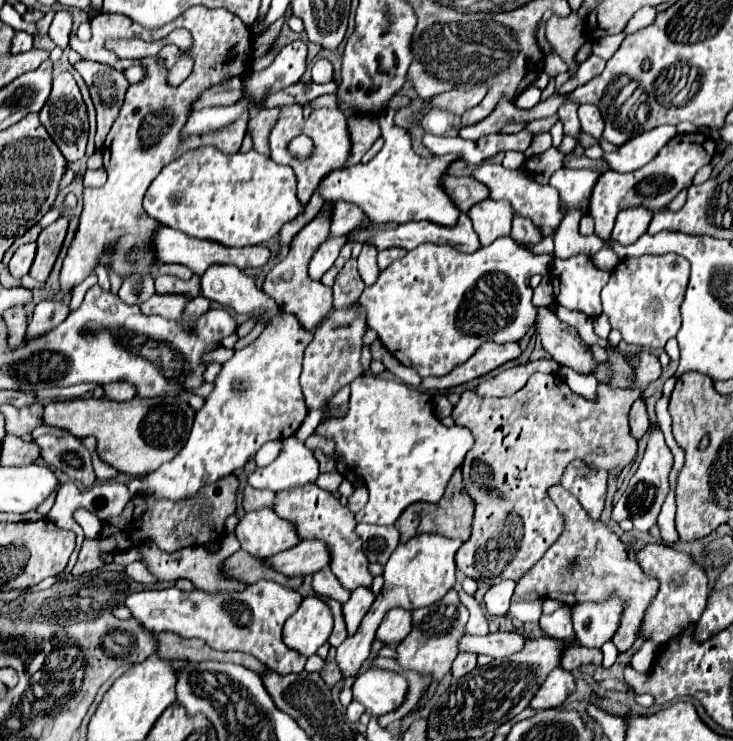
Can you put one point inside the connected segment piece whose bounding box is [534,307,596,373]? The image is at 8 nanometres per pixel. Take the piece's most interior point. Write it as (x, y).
(563, 343)

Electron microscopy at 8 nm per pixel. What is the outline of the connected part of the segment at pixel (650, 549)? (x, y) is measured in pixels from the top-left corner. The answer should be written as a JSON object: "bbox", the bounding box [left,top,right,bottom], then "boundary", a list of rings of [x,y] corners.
{"bbox":[636,543,710,645],"boundary":[[[646,543],[644,547],[636,549],[636,563],[648,577],[658,579],[660,583],[658,593],[652,597],[648,609],[644,611],[640,625],[642,637],[650,639],[654,645],[664,645],[672,635],[678,635],[682,627],[698,621],[704,613],[710,593],[710,589],[706,589],[706,575],[702,567],[696,565],[688,555],[656,543]]]}

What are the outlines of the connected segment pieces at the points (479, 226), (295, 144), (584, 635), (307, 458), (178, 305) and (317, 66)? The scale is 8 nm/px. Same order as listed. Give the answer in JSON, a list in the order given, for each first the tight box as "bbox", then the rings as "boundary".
[{"bbox":[468,201,514,245],"boundary":[[[480,201],[468,211],[468,215],[482,245],[490,245],[494,239],[510,235],[514,211],[508,201]]]},{"bbox":[288,137,314,159],"boundary":[[[296,137],[296,139],[292,139],[290,143],[288,143],[288,151],[292,153],[292,157],[296,157],[296,159],[304,159],[304,157],[310,157],[312,155],[312,149],[314,149],[314,145],[312,145],[312,139],[306,139],[306,137]]]},{"bbox":[572,599,622,647],"boundary":[[[612,599],[588,605],[582,603],[572,609],[572,621],[578,643],[582,647],[602,647],[606,641],[612,639],[614,631],[618,629],[622,603],[618,599]]]},{"bbox":[248,437,320,493],"boundary":[[[288,437],[278,459],[272,461],[268,467],[256,469],[248,477],[248,483],[256,489],[270,489],[278,493],[284,489],[316,483],[318,475],[320,463],[316,461],[314,453],[304,443],[298,443],[294,437]]]},{"bbox":[140,293,192,319],"boundary":[[[154,293],[146,303],[140,305],[140,309],[146,315],[154,313],[164,319],[178,319],[190,301],[192,301],[190,297],[180,297],[180,293],[170,293],[170,295]]]},{"bbox":[312,59,334,83],"boundary":[[[318,59],[312,67],[312,81],[314,83],[330,83],[334,79],[334,67],[328,59]]]}]

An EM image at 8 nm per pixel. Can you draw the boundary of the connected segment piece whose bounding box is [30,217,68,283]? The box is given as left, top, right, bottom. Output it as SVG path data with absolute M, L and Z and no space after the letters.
M60 217L56 219L54 223L50 223L46 229L40 231L40 237L38 237L38 251L36 251L36 259L32 263L32 269L30 269L30 275L44 283L54 267L54 261L58 257L58 251L62 247L62 241L66 237L66 229L68 229L68 219Z

